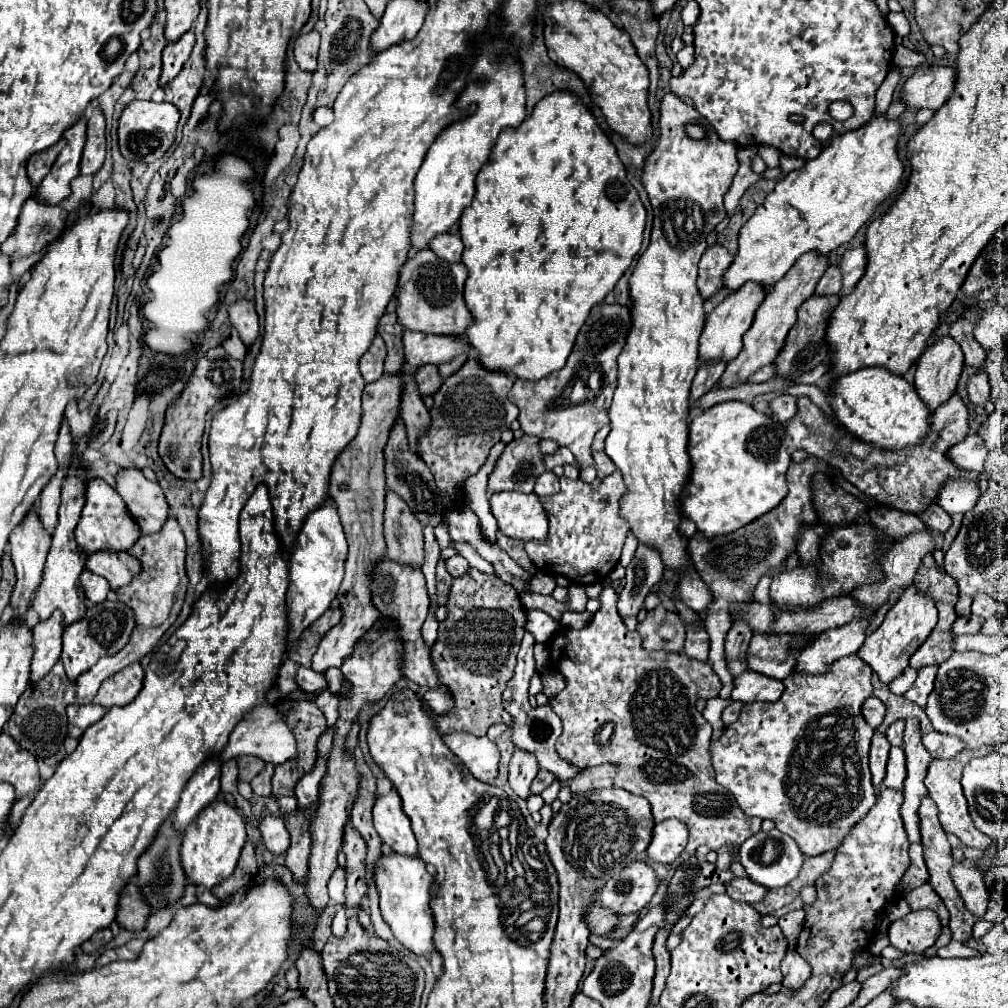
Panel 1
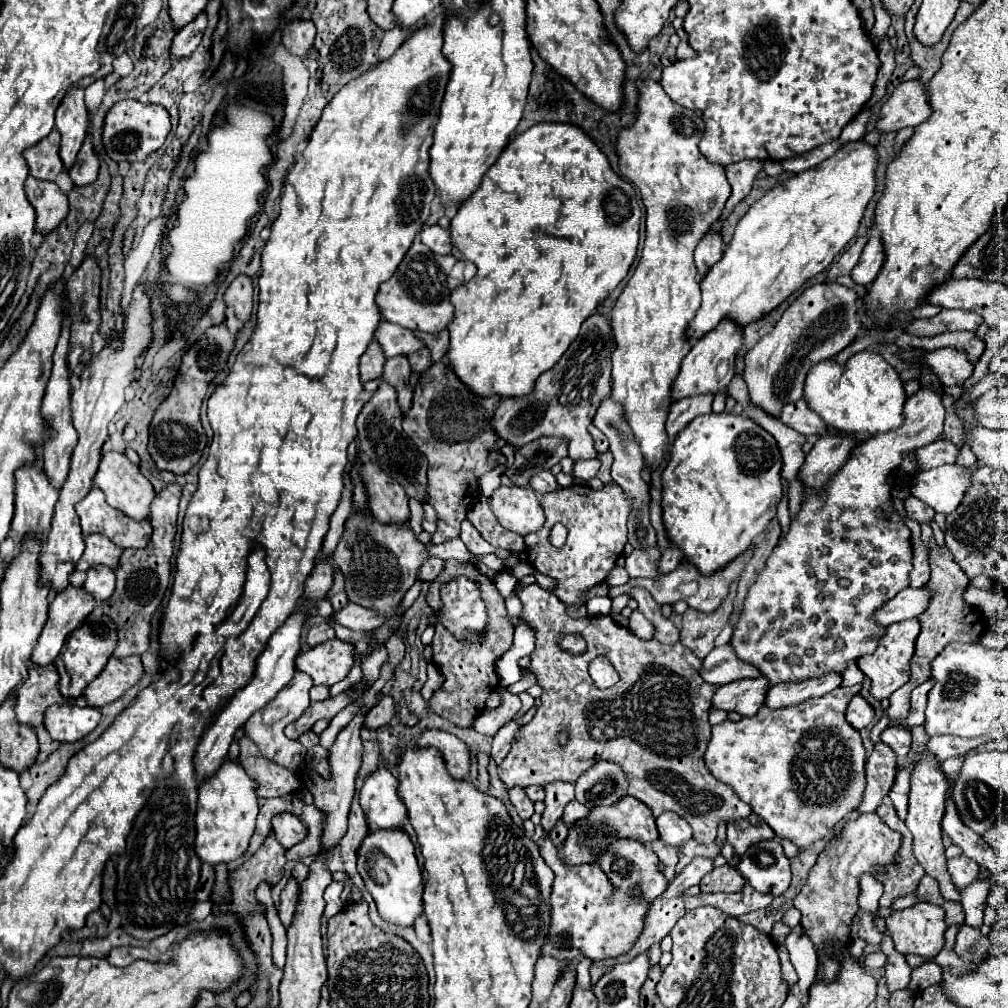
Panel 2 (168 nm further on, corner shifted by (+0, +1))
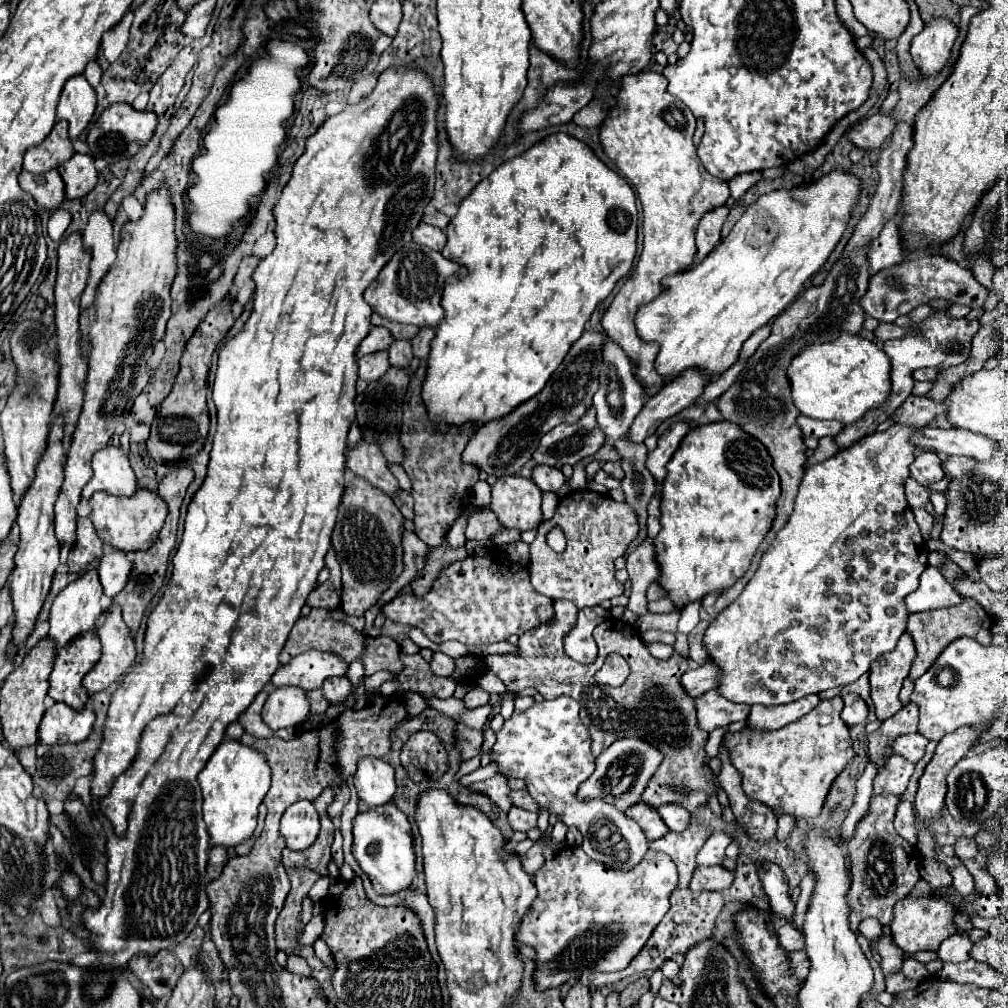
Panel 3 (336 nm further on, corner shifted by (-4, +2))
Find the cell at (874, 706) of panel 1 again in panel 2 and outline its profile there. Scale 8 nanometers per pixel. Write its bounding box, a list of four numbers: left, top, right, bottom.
[844,694,874,730]

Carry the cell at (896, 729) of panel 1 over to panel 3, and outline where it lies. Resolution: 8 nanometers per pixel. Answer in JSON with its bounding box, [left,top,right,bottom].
[892,733,928,763]

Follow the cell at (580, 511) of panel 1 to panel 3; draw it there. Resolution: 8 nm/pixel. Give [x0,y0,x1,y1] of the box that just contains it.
[530,491,638,609]

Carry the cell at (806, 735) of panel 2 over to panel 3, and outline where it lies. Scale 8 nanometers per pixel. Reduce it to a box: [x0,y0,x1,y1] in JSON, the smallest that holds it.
[722,697,856,821]

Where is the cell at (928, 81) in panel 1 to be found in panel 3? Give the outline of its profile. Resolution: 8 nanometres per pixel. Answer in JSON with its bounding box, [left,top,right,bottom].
[848,111,900,149]

